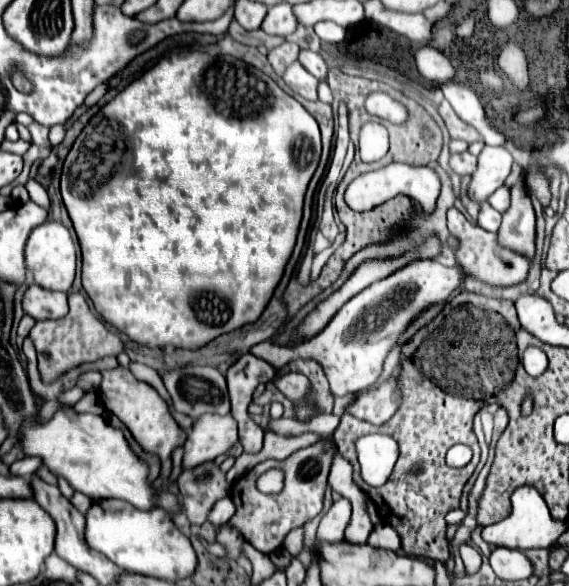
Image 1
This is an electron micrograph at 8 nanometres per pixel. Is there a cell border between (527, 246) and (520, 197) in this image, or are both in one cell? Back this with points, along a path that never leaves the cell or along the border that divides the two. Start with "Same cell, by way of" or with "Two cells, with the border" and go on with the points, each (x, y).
Same cell, by way of (527, 238)

